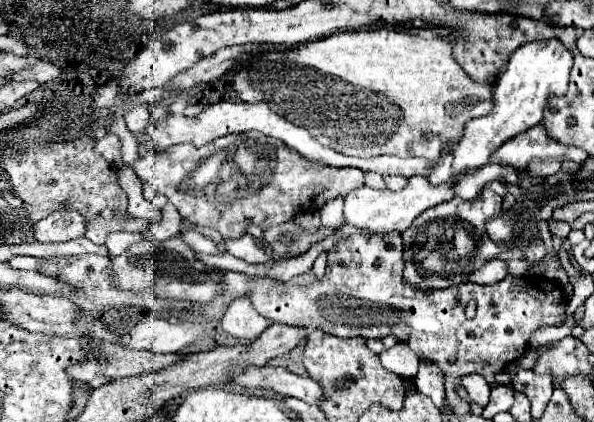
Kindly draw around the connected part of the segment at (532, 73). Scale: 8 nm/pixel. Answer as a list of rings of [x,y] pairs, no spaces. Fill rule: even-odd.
[[[545,40],[545,42],[531,42],[521,46],[509,60],[507,68],[497,78],[497,86],[493,90],[495,106],[489,114],[481,118],[473,118],[465,124],[463,136],[457,142],[447,142],[441,154],[451,152],[453,156],[453,170],[467,172],[471,168],[481,168],[487,164],[491,152],[501,148],[507,140],[519,136],[521,132],[537,126],[543,116],[545,102],[549,94],[563,96],[569,84],[569,72],[573,56],[559,44],[559,40]]]

